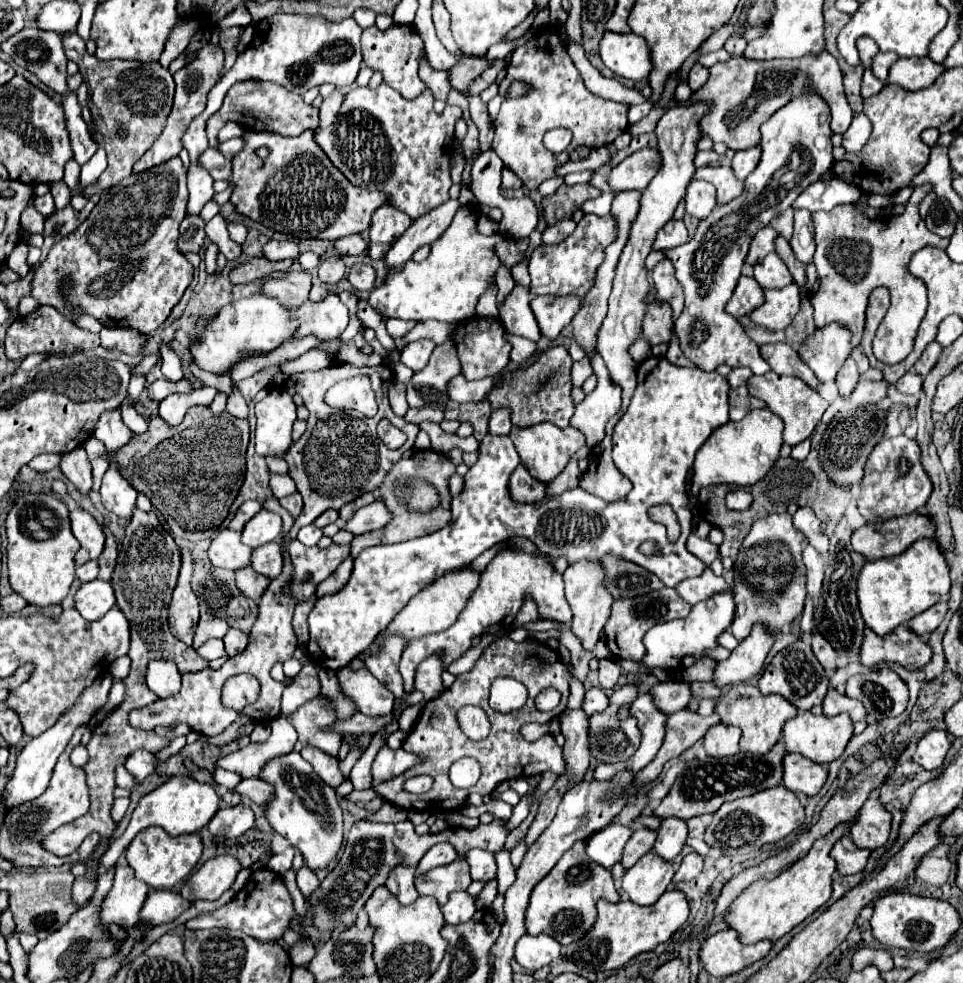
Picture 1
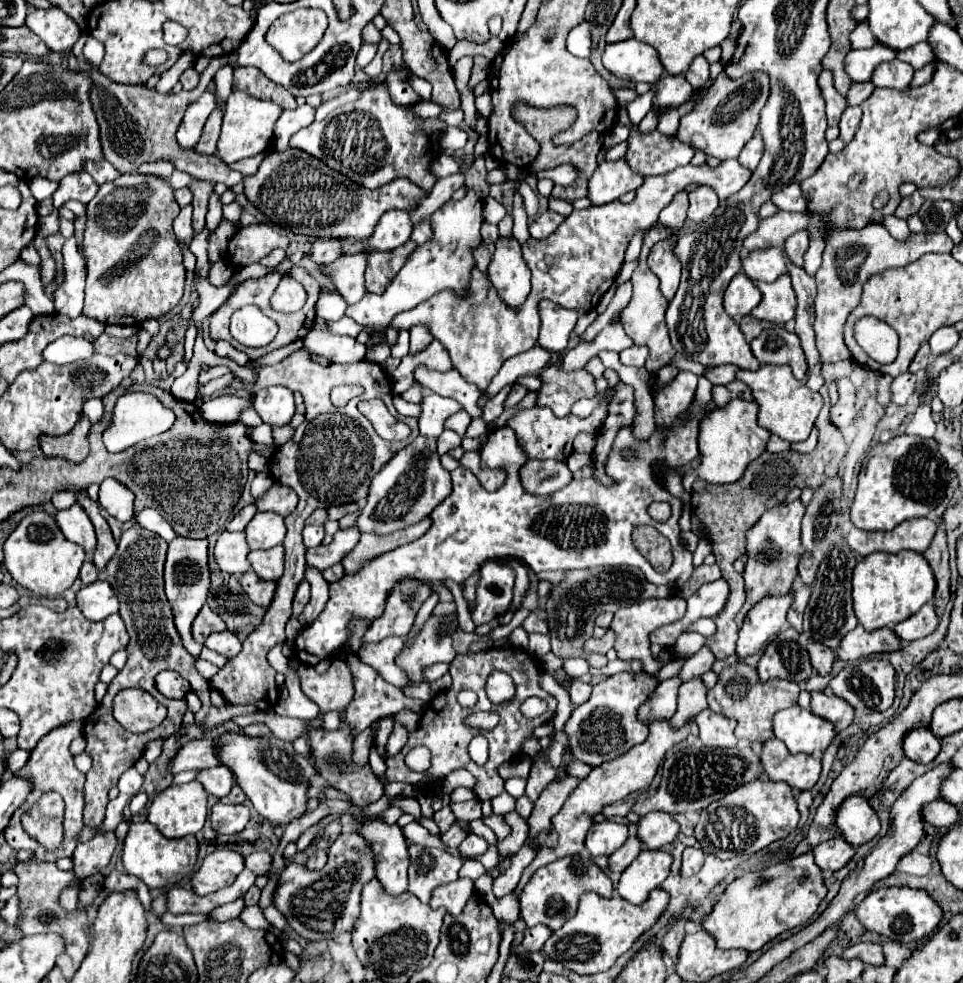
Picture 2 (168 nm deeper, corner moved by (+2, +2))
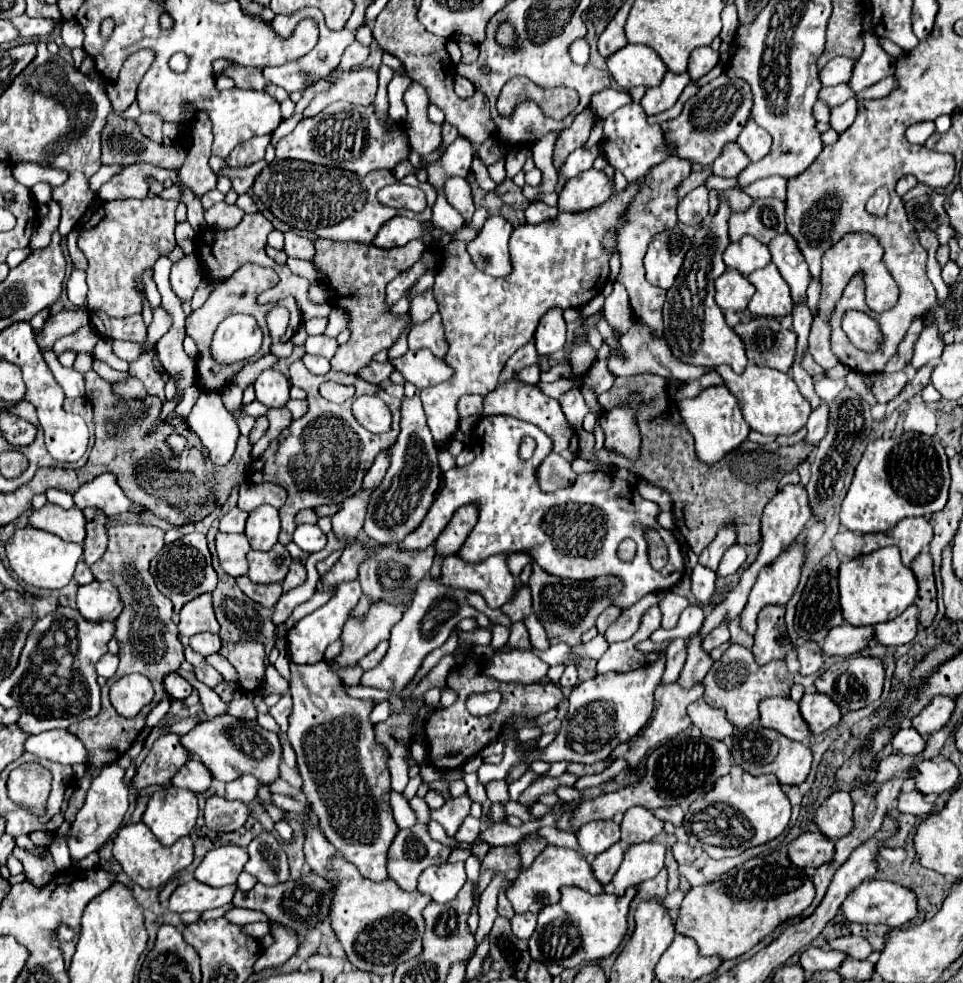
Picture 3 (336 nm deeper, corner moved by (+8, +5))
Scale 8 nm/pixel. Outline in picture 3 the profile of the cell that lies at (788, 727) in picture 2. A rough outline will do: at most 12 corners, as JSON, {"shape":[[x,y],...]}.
{"shape":[[792,698],[760,702],[760,722],[790,740],[806,742],[808,730]]}

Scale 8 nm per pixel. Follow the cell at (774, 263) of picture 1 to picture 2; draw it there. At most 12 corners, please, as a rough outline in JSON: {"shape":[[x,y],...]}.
{"shape":[[780,247],[754,249],[742,271],[754,281],[774,281],[786,271]]}

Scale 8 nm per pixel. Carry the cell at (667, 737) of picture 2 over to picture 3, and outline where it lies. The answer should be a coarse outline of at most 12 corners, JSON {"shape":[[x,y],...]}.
{"shape":[[660,684],[648,726],[616,746],[638,772],[648,750],[690,726],[686,706],[704,694],[702,684],[682,690]]}

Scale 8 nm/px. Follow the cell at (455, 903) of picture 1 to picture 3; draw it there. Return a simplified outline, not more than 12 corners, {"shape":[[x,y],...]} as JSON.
{"shape":[[462,862],[430,866],[418,890],[446,904],[464,884]]}

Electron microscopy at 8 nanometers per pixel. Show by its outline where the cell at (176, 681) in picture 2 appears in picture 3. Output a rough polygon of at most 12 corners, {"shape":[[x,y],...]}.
{"shape":[[176,672],[164,676],[172,698],[184,700],[192,692],[190,682]]}

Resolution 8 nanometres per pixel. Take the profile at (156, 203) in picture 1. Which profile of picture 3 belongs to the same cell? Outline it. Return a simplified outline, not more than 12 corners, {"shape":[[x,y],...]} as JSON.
{"shape":[[108,200],[78,236],[88,310],[142,312],[176,200]]}

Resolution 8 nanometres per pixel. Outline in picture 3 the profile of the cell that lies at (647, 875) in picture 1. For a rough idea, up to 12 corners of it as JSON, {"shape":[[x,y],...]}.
{"shape":[[634,844],[612,878],[614,894],[654,878],[664,868],[666,848]]}

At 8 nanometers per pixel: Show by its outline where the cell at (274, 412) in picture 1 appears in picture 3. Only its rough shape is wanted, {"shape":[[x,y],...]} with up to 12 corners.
{"shape":[[264,370],[256,382],[256,400],[284,408],[290,382],[276,370]]}

